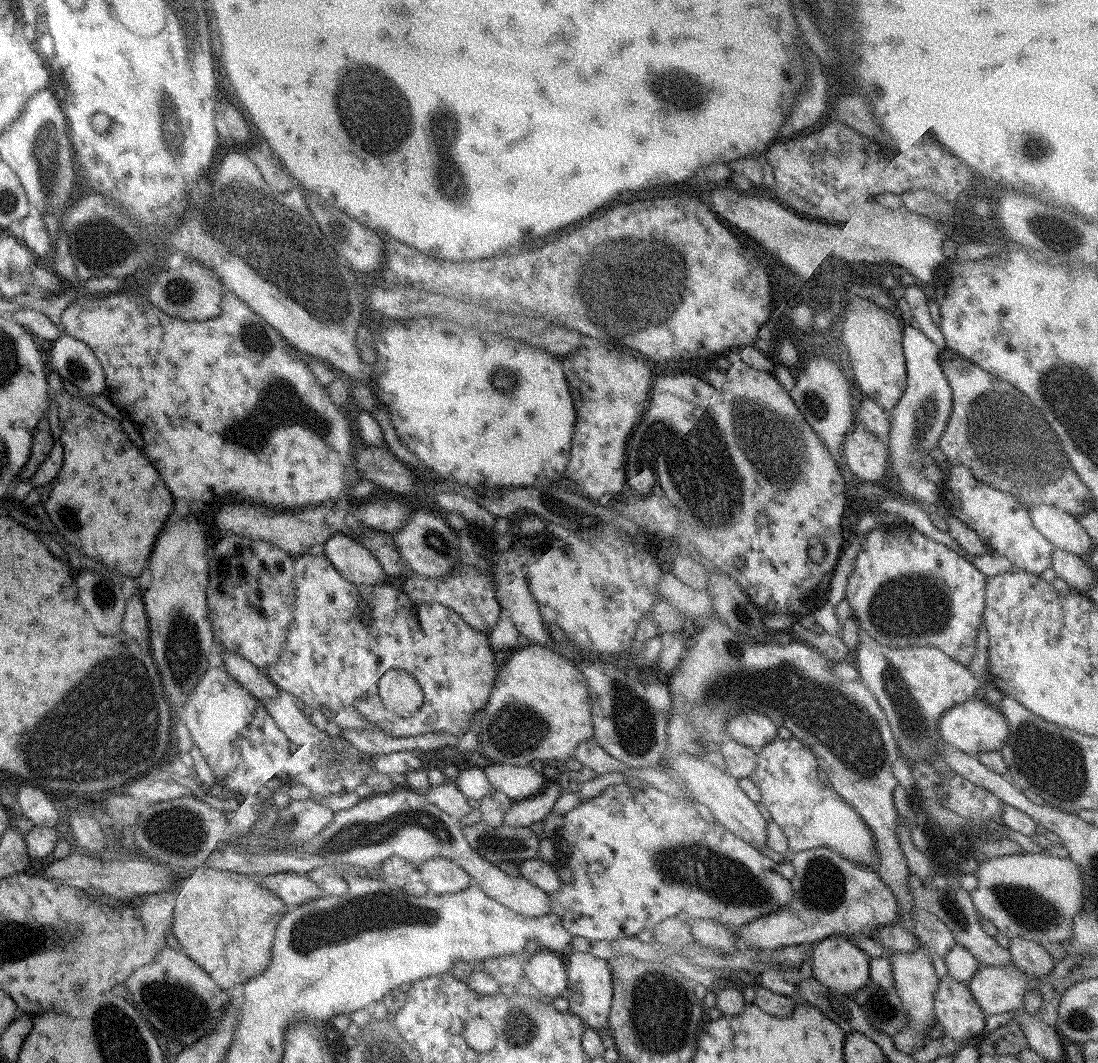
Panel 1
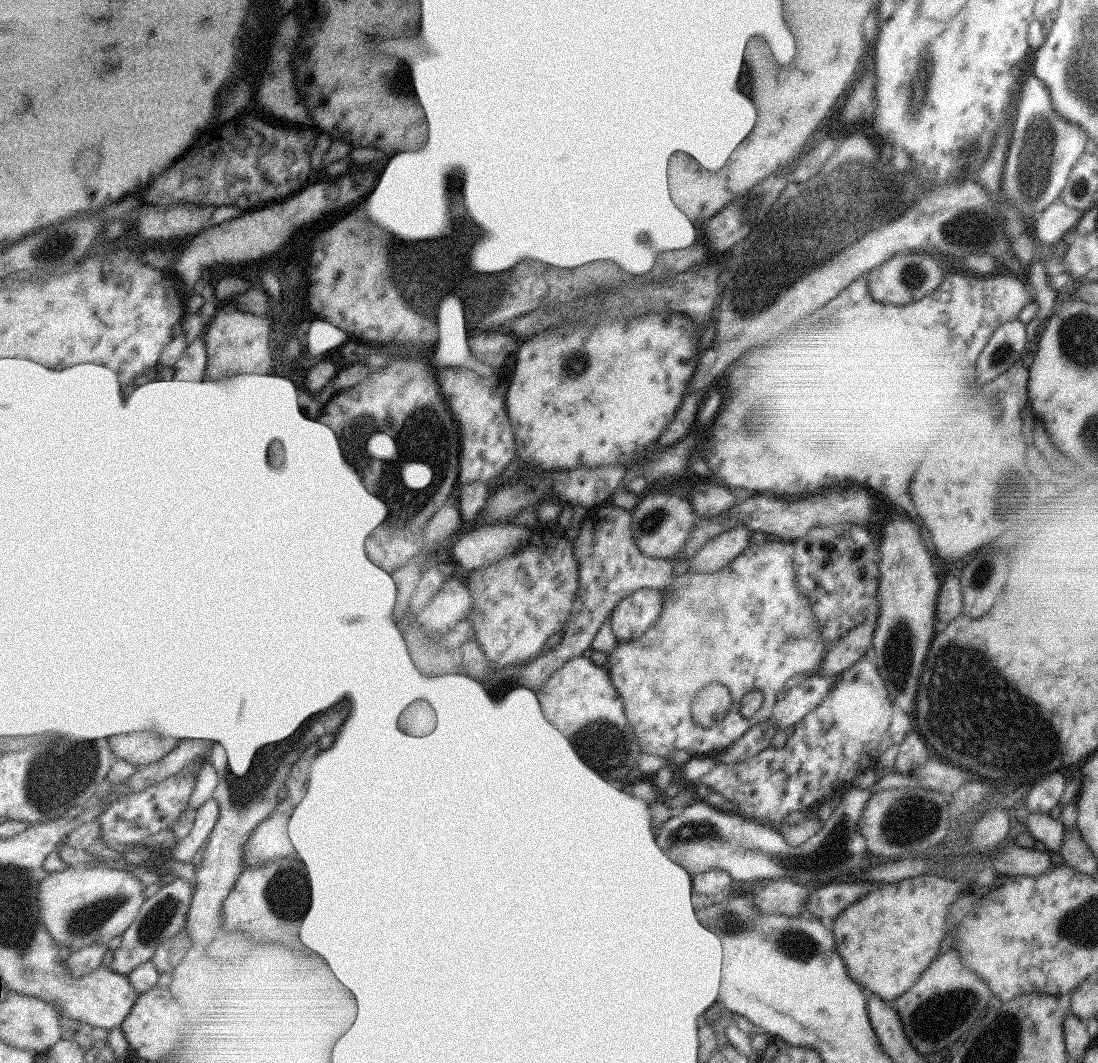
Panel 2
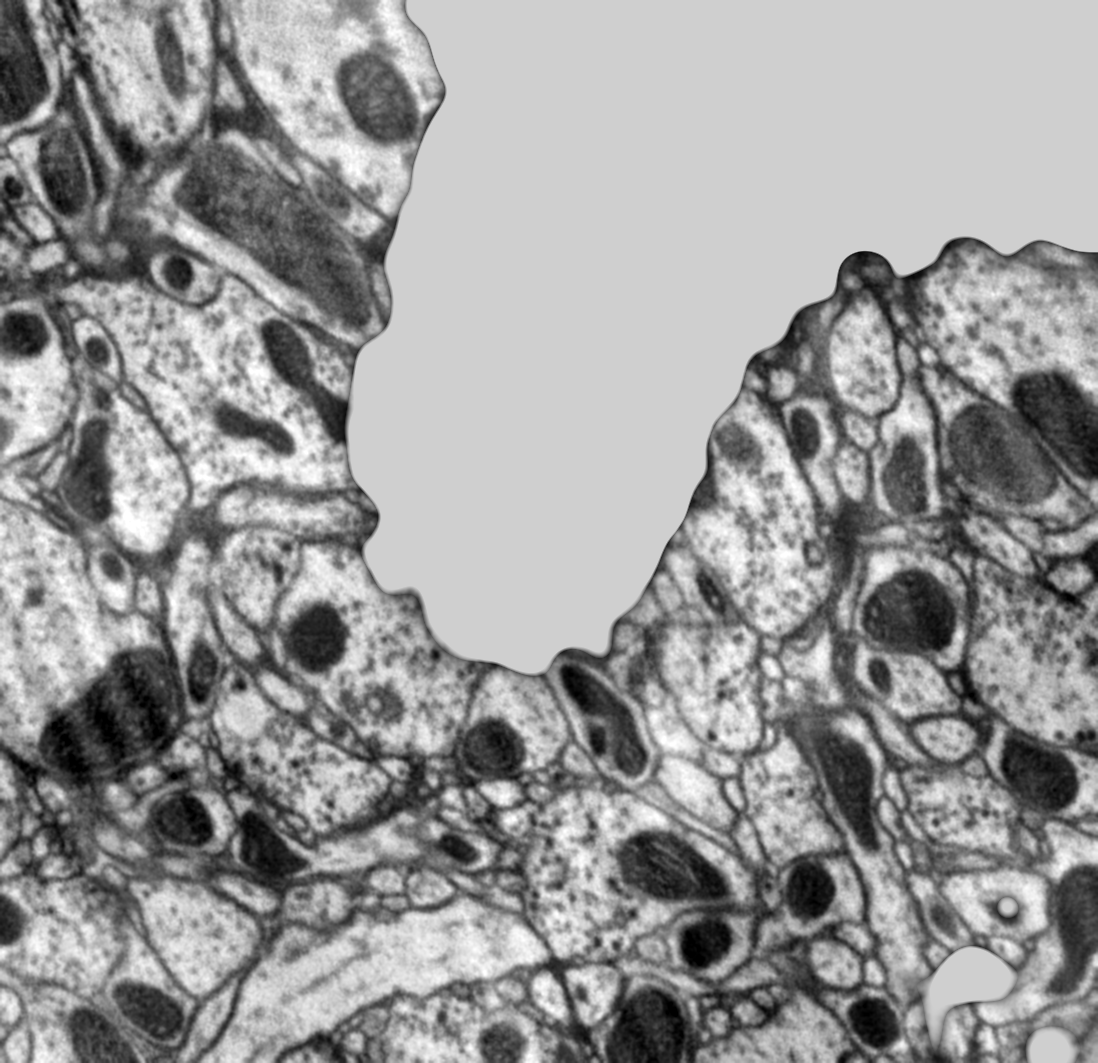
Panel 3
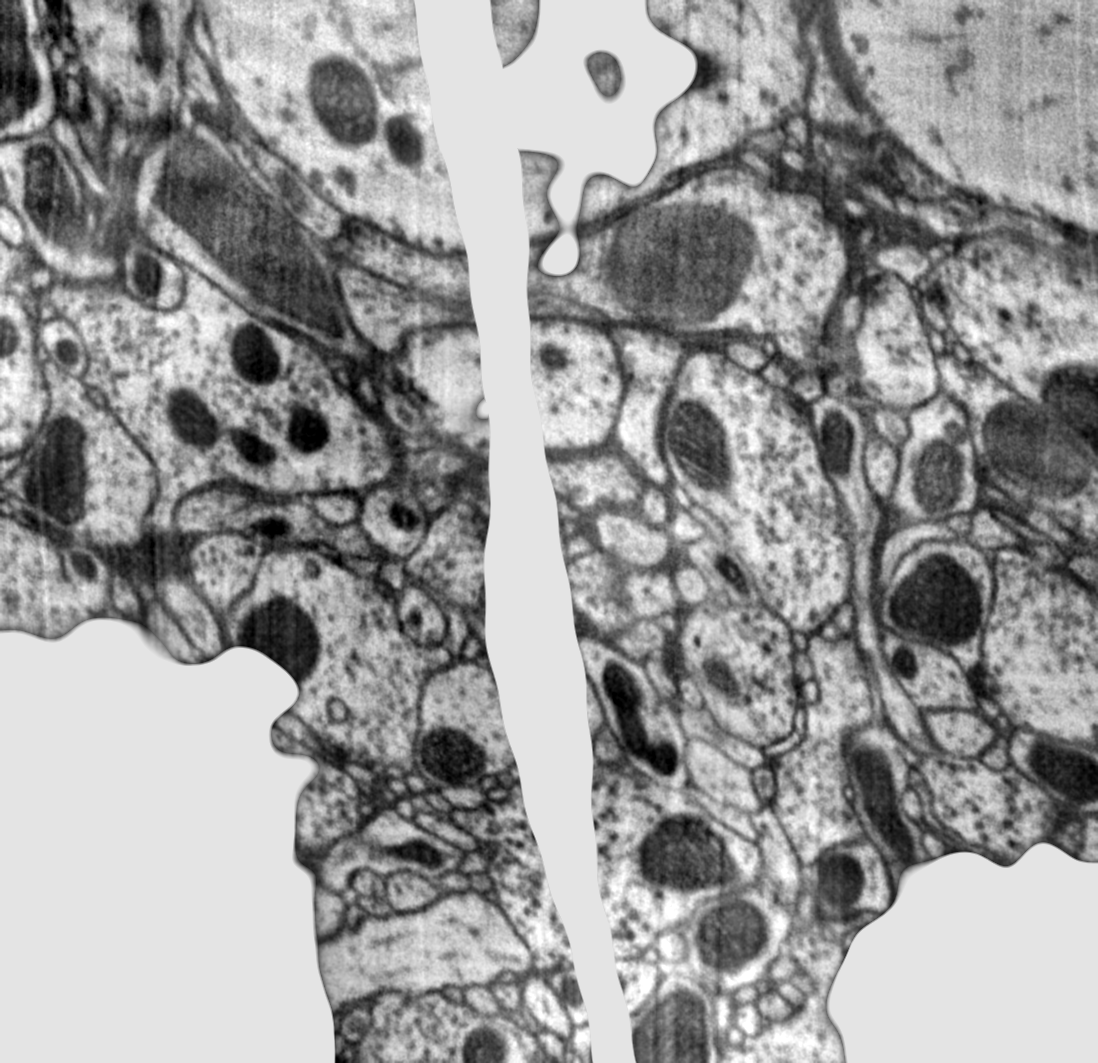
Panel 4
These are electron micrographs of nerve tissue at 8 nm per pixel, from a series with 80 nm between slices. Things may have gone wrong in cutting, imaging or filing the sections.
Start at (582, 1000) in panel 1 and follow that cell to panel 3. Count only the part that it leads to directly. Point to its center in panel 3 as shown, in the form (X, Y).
(594, 990)

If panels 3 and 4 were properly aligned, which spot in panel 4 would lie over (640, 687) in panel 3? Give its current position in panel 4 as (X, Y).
(675, 681)

